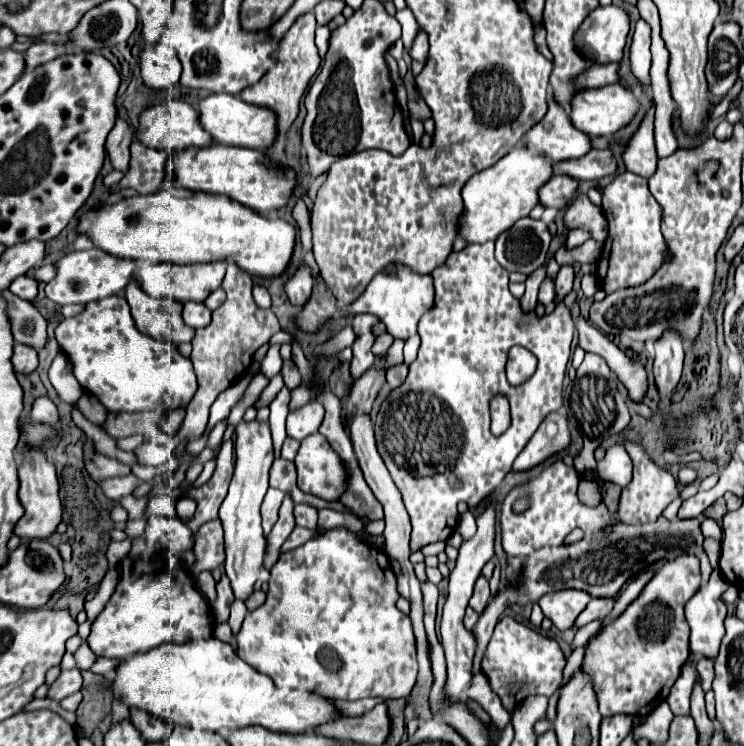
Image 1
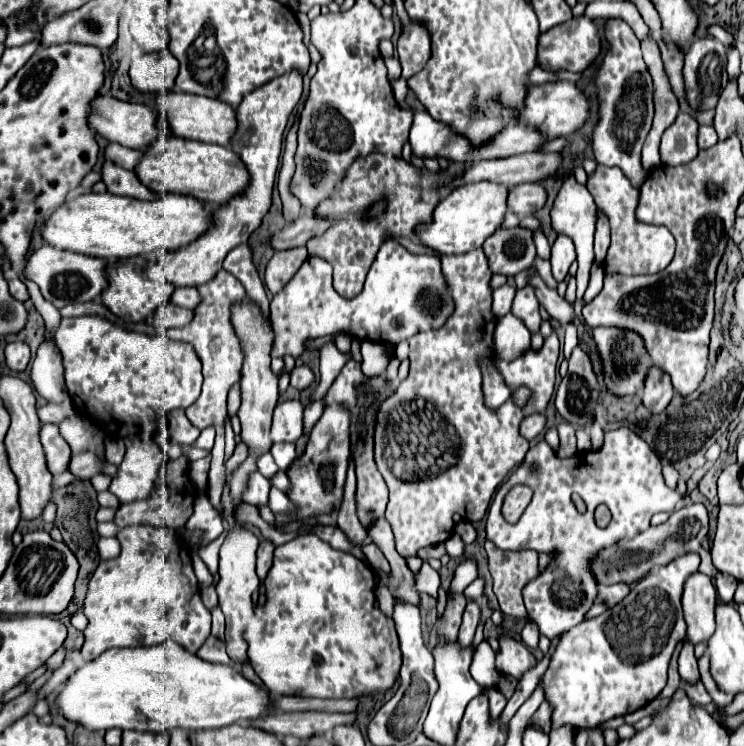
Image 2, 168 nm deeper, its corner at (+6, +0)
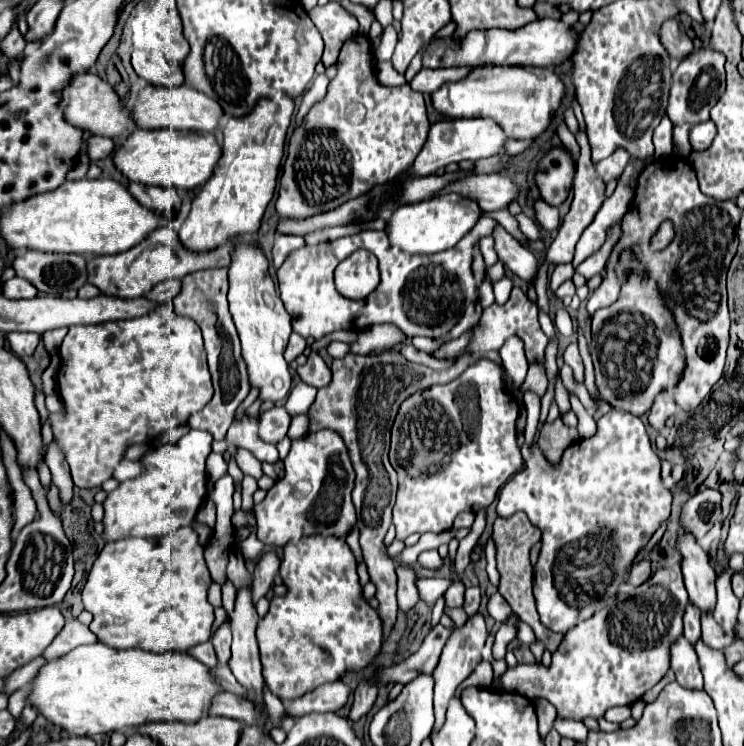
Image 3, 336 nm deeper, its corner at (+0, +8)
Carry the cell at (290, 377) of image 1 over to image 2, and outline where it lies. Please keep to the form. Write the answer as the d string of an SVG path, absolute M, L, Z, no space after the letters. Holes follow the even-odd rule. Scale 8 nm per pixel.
M298 366L290 372L290 386L298 388L298 390L304 390L312 384L314 384L314 374L310 372L308 366Z

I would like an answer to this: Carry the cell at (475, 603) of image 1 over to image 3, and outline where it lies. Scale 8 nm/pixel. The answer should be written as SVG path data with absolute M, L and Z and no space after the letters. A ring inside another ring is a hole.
M474 614L472 618L468 618L468 622L462 628L456 628L450 638L446 640L446 646L442 648L442 656L438 666L434 668L432 676L434 676L434 714L436 714L436 722L434 722L434 730L442 728L444 724L444 716L446 716L446 708L448 708L448 700L454 696L456 688L474 672L474 668L482 662L482 648L484 642L488 638L486 632L486 624L484 618L480 614Z

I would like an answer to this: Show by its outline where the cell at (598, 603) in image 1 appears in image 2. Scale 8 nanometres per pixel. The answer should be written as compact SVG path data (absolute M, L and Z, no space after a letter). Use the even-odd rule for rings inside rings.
M626 584L604 586L604 588L600 586L600 592L598 592L596 602L604 602L606 606L614 606L614 604L618 604L628 592L630 592L630 586L626 586Z

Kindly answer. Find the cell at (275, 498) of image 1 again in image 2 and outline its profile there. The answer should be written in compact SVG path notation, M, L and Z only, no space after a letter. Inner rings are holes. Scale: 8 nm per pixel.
M256 472L250 478L244 500L248 500L248 504L254 504L254 506L266 506L268 504L268 492L270 492L270 482L260 472Z

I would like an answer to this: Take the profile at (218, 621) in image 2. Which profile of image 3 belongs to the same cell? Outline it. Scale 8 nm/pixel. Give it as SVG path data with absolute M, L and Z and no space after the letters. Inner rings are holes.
M224 622L218 632L214 634L214 650L216 650L216 658L220 664L228 664L230 660L230 642L232 642L232 636L230 636L230 624Z

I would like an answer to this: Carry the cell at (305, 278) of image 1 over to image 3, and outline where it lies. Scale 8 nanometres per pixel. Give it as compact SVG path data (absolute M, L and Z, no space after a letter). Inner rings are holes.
M276 234L274 240L274 248L272 248L272 261L276 268L282 266L282 262L286 260L286 256L290 254L290 250L304 246L304 238L302 236L294 236L294 234Z

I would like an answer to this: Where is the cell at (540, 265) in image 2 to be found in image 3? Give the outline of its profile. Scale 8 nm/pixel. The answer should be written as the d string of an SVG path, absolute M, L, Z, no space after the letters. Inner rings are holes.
M507 209L499 210L502 212L485 213L486 216L492 216L499 224L501 224L505 230L514 236L520 243L524 244L528 242L528 239L519 229L518 222L512 216Z

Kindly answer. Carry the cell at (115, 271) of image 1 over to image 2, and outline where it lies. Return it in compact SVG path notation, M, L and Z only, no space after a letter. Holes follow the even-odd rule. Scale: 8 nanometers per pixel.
M40 246L26 262L26 276L34 280L42 292L42 296L52 302L56 308L64 308L74 302L88 302L100 298L104 292L104 260L96 260L94 256L80 256L76 252L64 252L52 246Z

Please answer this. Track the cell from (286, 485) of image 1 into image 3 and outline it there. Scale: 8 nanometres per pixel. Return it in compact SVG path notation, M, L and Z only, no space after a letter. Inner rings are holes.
M246 412L242 418L234 418L232 426L226 432L226 442L236 448L250 450L258 460L264 462L278 462L278 450L274 444L264 444L258 436L258 418L248 416Z

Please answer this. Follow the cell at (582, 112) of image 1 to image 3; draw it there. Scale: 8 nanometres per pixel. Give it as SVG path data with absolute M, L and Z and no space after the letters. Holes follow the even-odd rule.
M478 66L464 80L446 82L430 94L432 106L446 118L492 118L508 138L536 138L548 128L552 112L562 104L564 86L546 68L534 66Z

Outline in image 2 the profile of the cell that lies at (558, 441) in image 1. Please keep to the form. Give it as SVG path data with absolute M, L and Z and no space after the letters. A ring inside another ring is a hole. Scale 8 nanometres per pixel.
M532 414L532 416L528 416L528 418L524 418L522 420L522 424L520 424L520 434L528 440L528 442L532 442L534 438L538 438L546 428L544 428L544 422L546 420L546 416L544 414Z

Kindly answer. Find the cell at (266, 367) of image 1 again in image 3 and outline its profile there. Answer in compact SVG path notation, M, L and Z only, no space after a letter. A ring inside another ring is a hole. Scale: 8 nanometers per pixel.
M480 216L478 224L474 224L474 228L450 250L446 252L438 252L438 254L424 254L424 256L410 256L398 250L390 248L390 240L382 230L364 230L352 236L344 236L338 238L334 242L322 242L318 246L302 246L294 252L288 254L288 258L284 260L284 264L278 268L278 288L280 288L280 298L284 302L286 312L292 316L292 330L296 334L300 334L302 338L312 338L312 340L320 340L322 336L334 332L334 330L364 330L364 326L372 326L372 324L396 324L408 338L414 336L430 336L430 338L440 338L446 336L462 318L466 306L474 304L478 300L478 292L476 292L476 280L472 274L472 248L476 244L476 240L480 240L482 236L490 236L492 228L494 228L496 220L492 216ZM358 248L366 248L370 250L378 262L380 262L380 272L382 272L382 282L378 284L378 288L364 300L348 300L344 296L340 296L336 292L334 284L334 268L354 250Z

